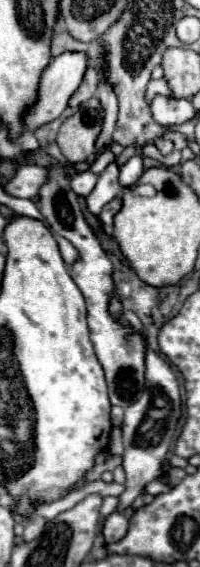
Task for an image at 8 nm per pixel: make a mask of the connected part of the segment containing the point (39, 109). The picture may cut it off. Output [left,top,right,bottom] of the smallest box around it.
[25,52,89,130]

